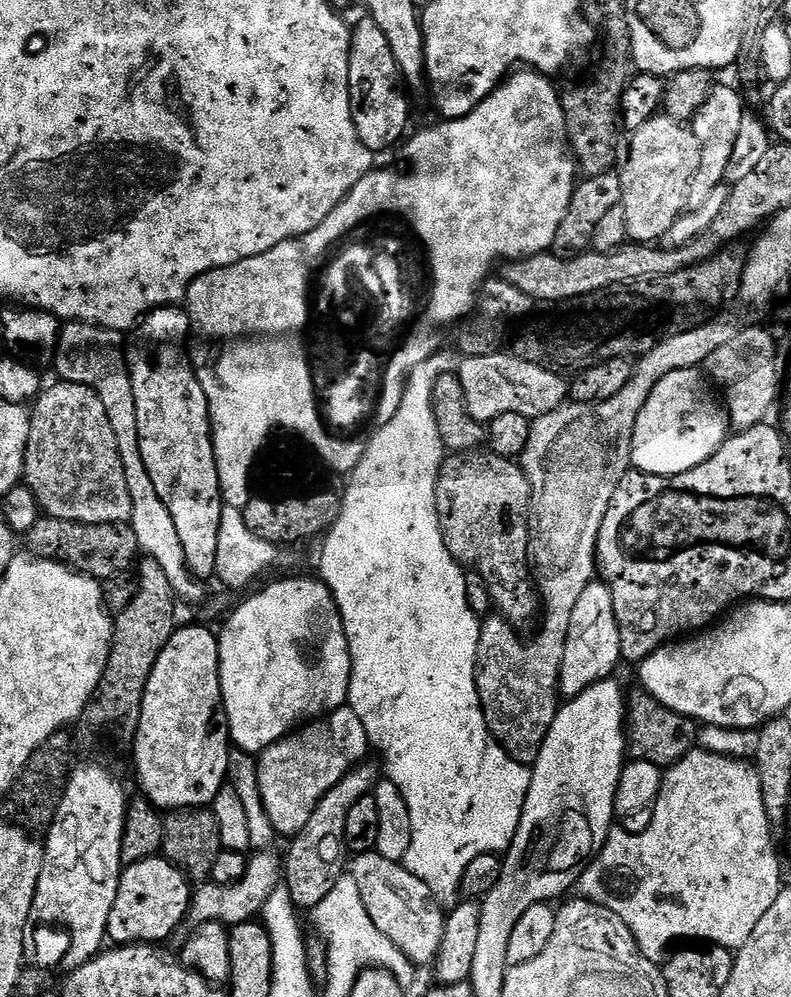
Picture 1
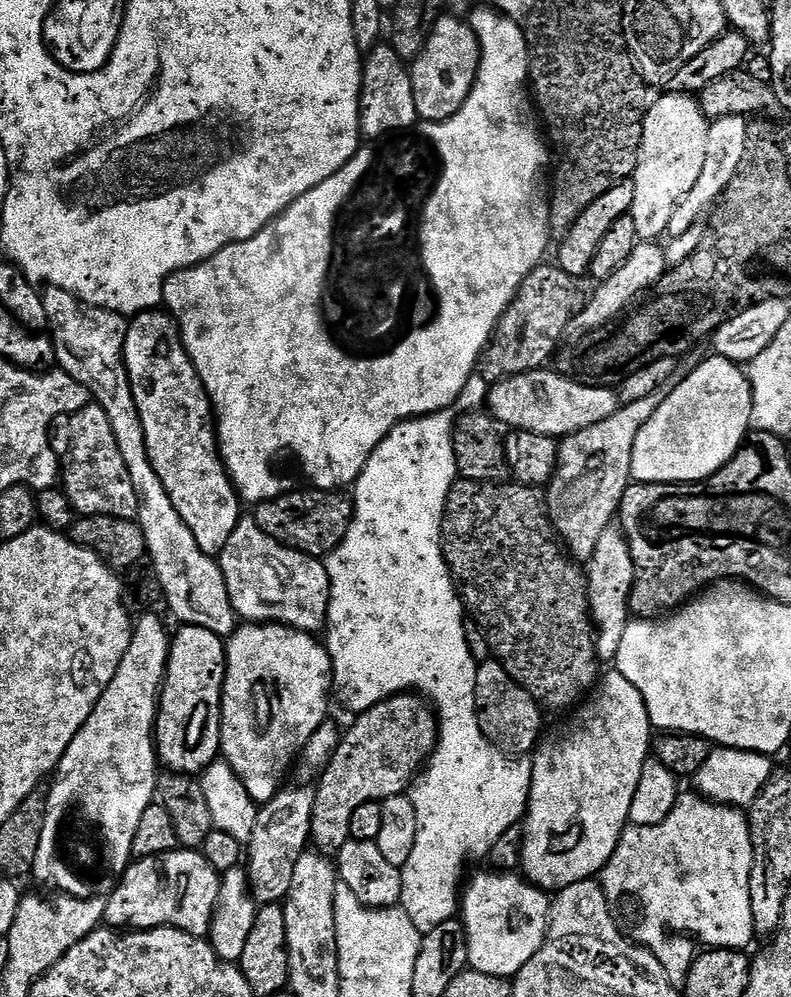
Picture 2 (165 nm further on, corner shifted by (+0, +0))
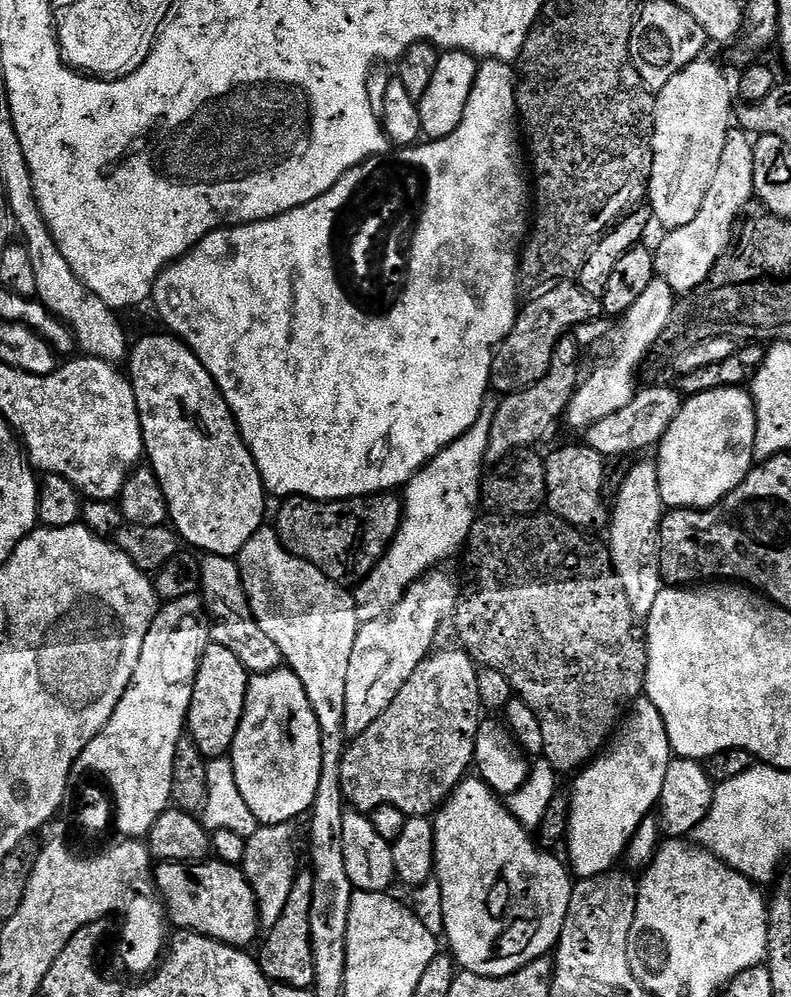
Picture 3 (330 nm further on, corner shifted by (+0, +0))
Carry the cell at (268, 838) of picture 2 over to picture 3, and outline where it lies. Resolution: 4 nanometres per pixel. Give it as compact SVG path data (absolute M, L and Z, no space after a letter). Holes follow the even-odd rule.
M432 570L409 584L406 593L388 608L393 607L385 616L373 615L373 620L364 620L359 625L344 679L341 710L345 737L356 738L371 729L372 723L388 708L401 685L433 651L432 639L440 623L455 613L457 585L452 585L451 578L440 571Z

